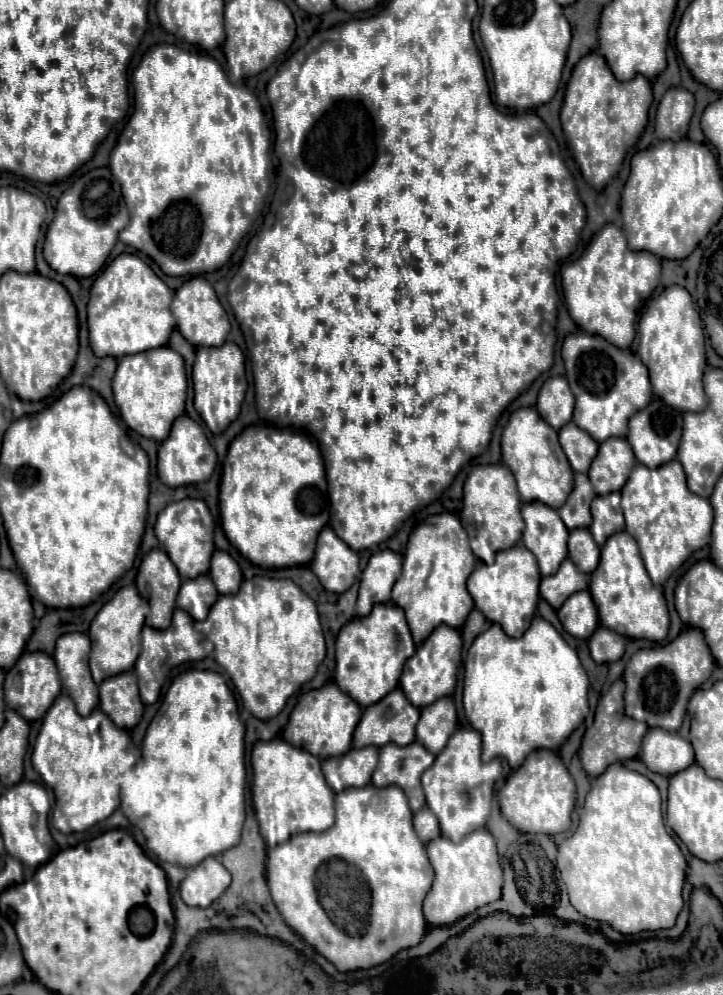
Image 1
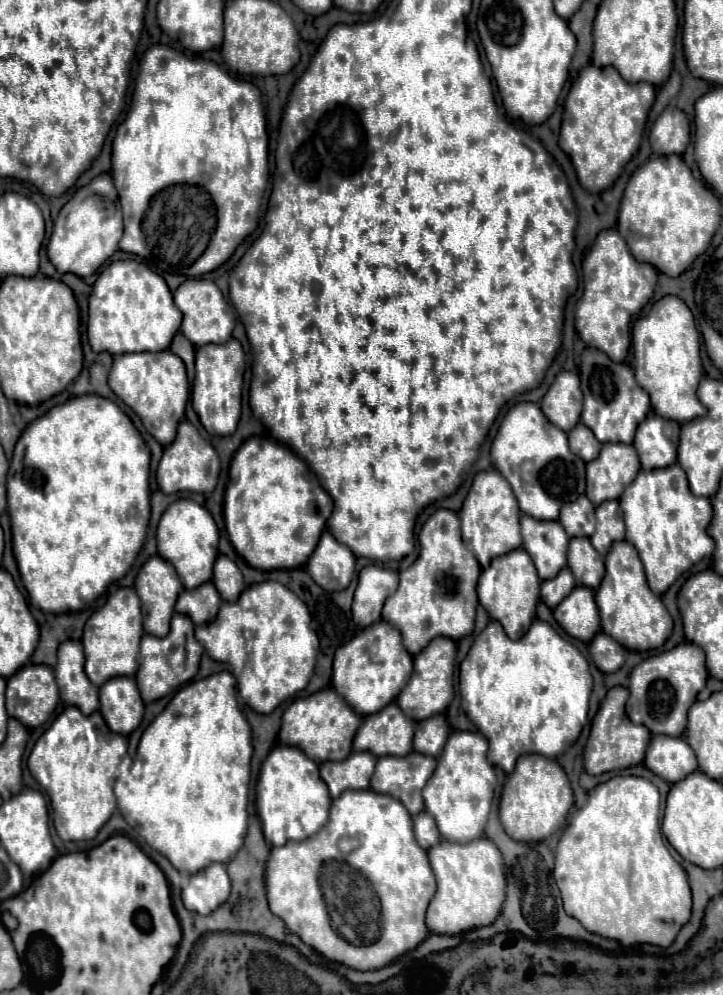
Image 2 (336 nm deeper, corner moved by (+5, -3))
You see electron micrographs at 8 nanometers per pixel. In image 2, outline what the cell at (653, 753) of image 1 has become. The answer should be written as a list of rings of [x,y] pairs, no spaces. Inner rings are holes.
[[[653,735],[645,753],[645,765],[667,783],[677,783],[697,769],[697,759],[683,739]]]

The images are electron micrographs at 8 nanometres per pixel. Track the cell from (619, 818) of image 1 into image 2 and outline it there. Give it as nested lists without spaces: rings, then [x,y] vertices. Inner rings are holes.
[[[613,777],[599,783],[591,793],[583,809],[569,821],[555,849],[555,869],[553,877],[561,891],[563,907],[573,915],[587,931],[617,939],[625,945],[651,943],[659,947],[669,947],[681,925],[689,921],[691,915],[691,889],[687,883],[685,869],[671,857],[663,843],[659,829],[659,791],[643,777]]]

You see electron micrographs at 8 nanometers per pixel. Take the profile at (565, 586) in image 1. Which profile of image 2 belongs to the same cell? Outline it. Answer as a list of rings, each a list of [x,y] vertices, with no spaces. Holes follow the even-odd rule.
[[[563,567],[557,573],[557,577],[541,583],[541,599],[549,609],[555,609],[557,603],[561,603],[561,599],[565,599],[565,595],[569,595],[573,587],[575,587],[573,573],[569,571],[569,567]]]

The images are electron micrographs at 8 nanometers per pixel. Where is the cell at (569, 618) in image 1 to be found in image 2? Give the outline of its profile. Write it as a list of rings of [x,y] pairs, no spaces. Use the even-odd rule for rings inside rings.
[[[577,585],[555,609],[553,615],[557,623],[575,639],[589,643],[593,635],[601,629],[597,619],[597,605],[593,599],[593,589]]]

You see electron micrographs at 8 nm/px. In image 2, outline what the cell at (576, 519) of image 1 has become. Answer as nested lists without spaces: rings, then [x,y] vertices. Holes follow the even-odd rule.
[[[581,495],[577,501],[561,507],[559,523],[569,537],[591,537],[595,531],[595,505]]]

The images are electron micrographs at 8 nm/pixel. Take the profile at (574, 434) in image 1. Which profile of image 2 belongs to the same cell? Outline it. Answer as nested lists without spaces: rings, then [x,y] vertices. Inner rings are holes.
[[[577,423],[577,427],[567,433],[567,437],[571,451],[583,461],[593,461],[601,451],[601,443],[597,443],[593,431],[589,431],[589,427],[585,427],[583,423]]]

